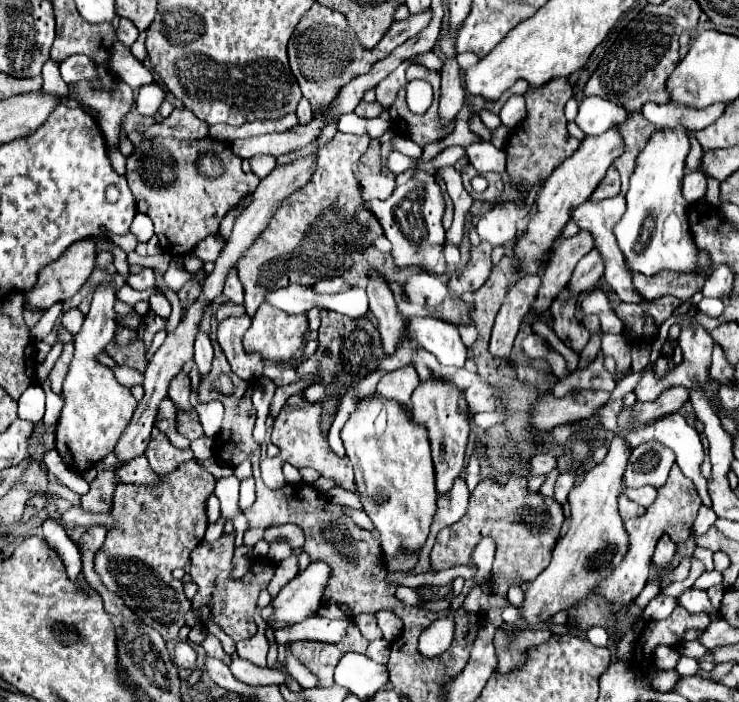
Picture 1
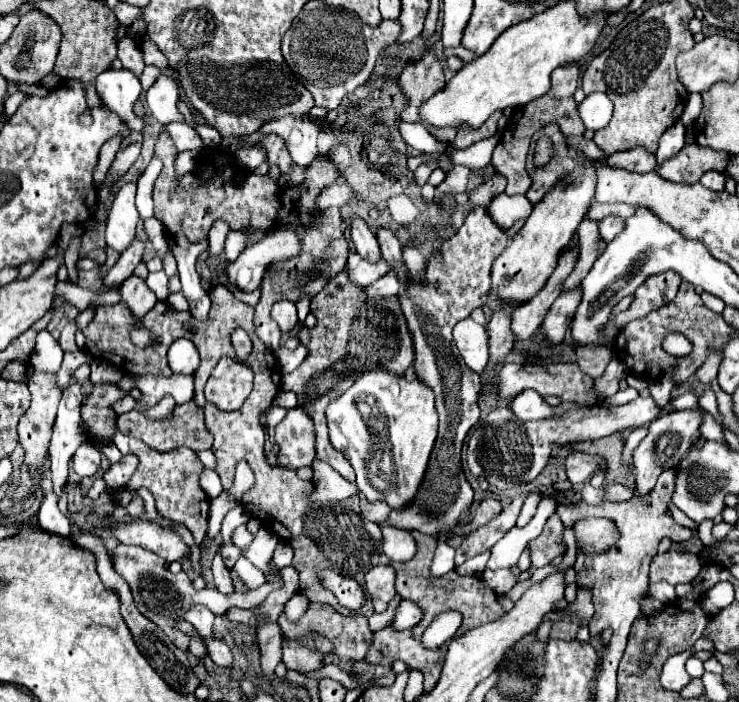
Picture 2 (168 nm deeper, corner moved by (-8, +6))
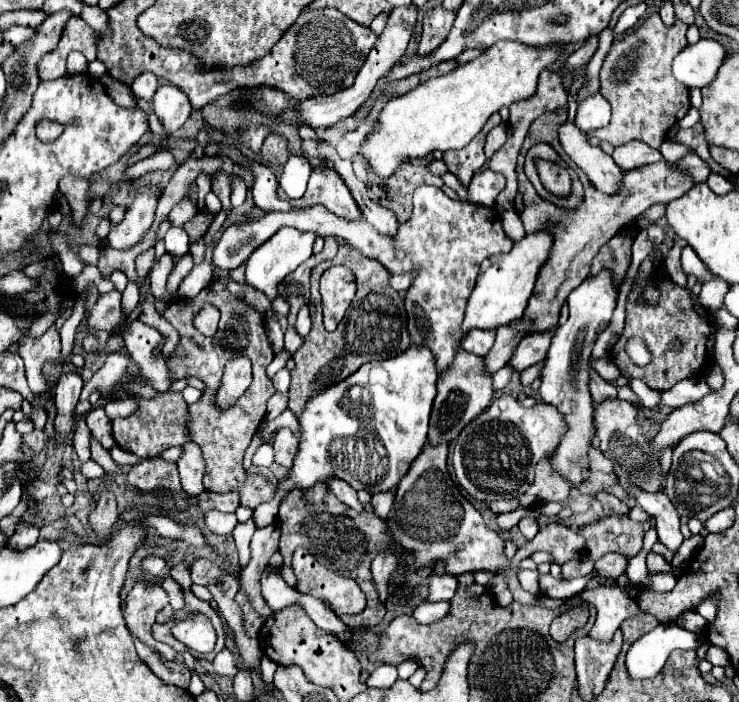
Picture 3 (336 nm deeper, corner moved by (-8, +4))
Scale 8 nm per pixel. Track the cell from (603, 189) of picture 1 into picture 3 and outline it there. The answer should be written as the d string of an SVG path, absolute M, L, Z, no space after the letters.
M631 141L631 143L615 149L613 161L623 171L629 171L629 169L637 169L641 165L651 165L651 163L661 161L661 153L657 149L641 143L641 141Z

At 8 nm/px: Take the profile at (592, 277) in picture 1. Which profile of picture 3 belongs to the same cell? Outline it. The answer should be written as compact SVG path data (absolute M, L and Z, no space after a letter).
M531 335L521 339L507 365L513 371L525 371L527 367L541 363L543 355L547 355L547 343L551 343L551 335Z

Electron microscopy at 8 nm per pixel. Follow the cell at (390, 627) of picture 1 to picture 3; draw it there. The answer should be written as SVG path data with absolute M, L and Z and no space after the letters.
M439 601L439 603L421 603L415 611L413 611L413 617L419 621L419 623L435 623L439 619L443 619L447 613L449 613L449 601Z

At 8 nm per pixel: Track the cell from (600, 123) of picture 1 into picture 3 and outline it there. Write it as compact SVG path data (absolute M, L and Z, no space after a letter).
M595 93L587 99L583 99L577 107L577 115L575 115L575 125L587 133L591 129L601 129L609 123L611 119L611 105L609 101L601 95Z

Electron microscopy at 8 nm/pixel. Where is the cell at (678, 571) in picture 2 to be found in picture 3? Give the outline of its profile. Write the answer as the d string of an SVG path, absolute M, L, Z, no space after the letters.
M653 551L647 555L647 569L649 571L667 571L667 573L673 573L673 567L661 555L657 555Z

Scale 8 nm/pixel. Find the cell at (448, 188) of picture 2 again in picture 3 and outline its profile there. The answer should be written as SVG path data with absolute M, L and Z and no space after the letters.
M499 113L491 115L491 119L485 123L485 127L479 131L479 135L473 137L473 141L469 145L465 145L463 149L457 149L457 151L445 151L443 161L447 163L449 171L461 179L463 185L469 185L473 179L473 173L477 173L483 167L483 163L485 163L485 155L483 155L485 137L499 123L501 123Z

